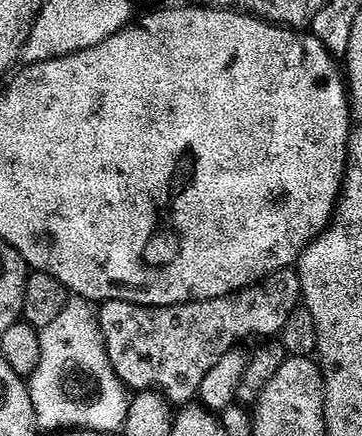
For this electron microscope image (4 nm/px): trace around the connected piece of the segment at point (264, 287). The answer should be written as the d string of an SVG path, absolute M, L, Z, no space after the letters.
M290 268L271 273L261 283L247 285L217 299L187 301L183 305L138 305L132 301L109 299L98 306L97 312L111 369L124 386L131 391L158 391L172 406L182 407L198 394L205 371L209 371L221 355L232 352L238 341L246 337L271 339L279 335L289 315L300 308L302 295L299 274Z

